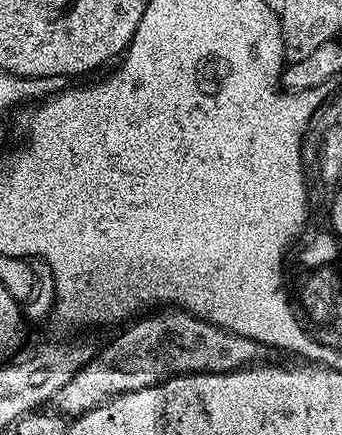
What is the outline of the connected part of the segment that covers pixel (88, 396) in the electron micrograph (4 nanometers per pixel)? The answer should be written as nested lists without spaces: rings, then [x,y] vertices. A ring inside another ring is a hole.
[[[176,306],[141,315],[120,331],[124,330],[104,349],[100,348],[70,378],[70,382],[58,390],[50,401],[55,411],[65,417],[75,418],[102,406],[123,392],[161,384],[172,376],[185,376],[191,372],[236,372],[239,368],[253,367],[257,361],[267,361],[270,355],[268,345],[260,344],[254,338],[246,338],[242,334],[228,332],[225,328]]]

